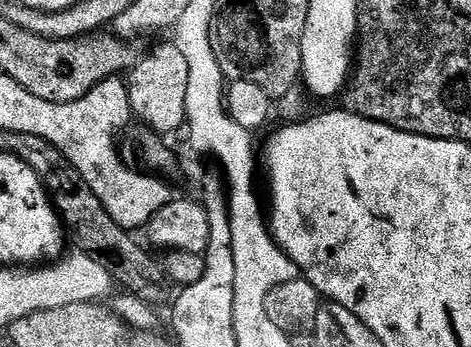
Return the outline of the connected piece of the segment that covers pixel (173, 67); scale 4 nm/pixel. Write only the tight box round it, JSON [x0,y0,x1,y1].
[127,42,189,135]

